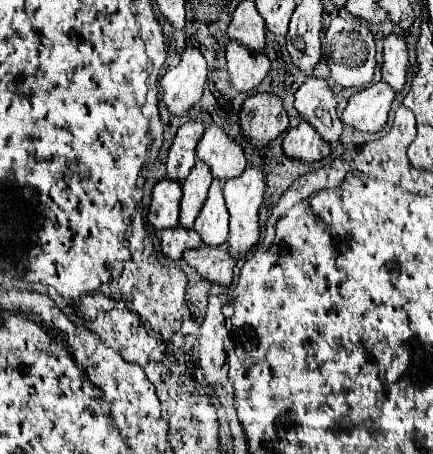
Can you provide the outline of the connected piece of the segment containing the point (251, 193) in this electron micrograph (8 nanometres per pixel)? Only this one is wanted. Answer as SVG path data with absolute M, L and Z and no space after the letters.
M248 166L246 172L240 174L240 178L232 178L224 182L222 194L226 200L226 208L230 214L230 234L226 240L226 250L232 258L242 258L250 252L250 248L258 242L258 210L262 204L262 196L264 196L264 188L266 188L266 174L262 168L258 166Z

